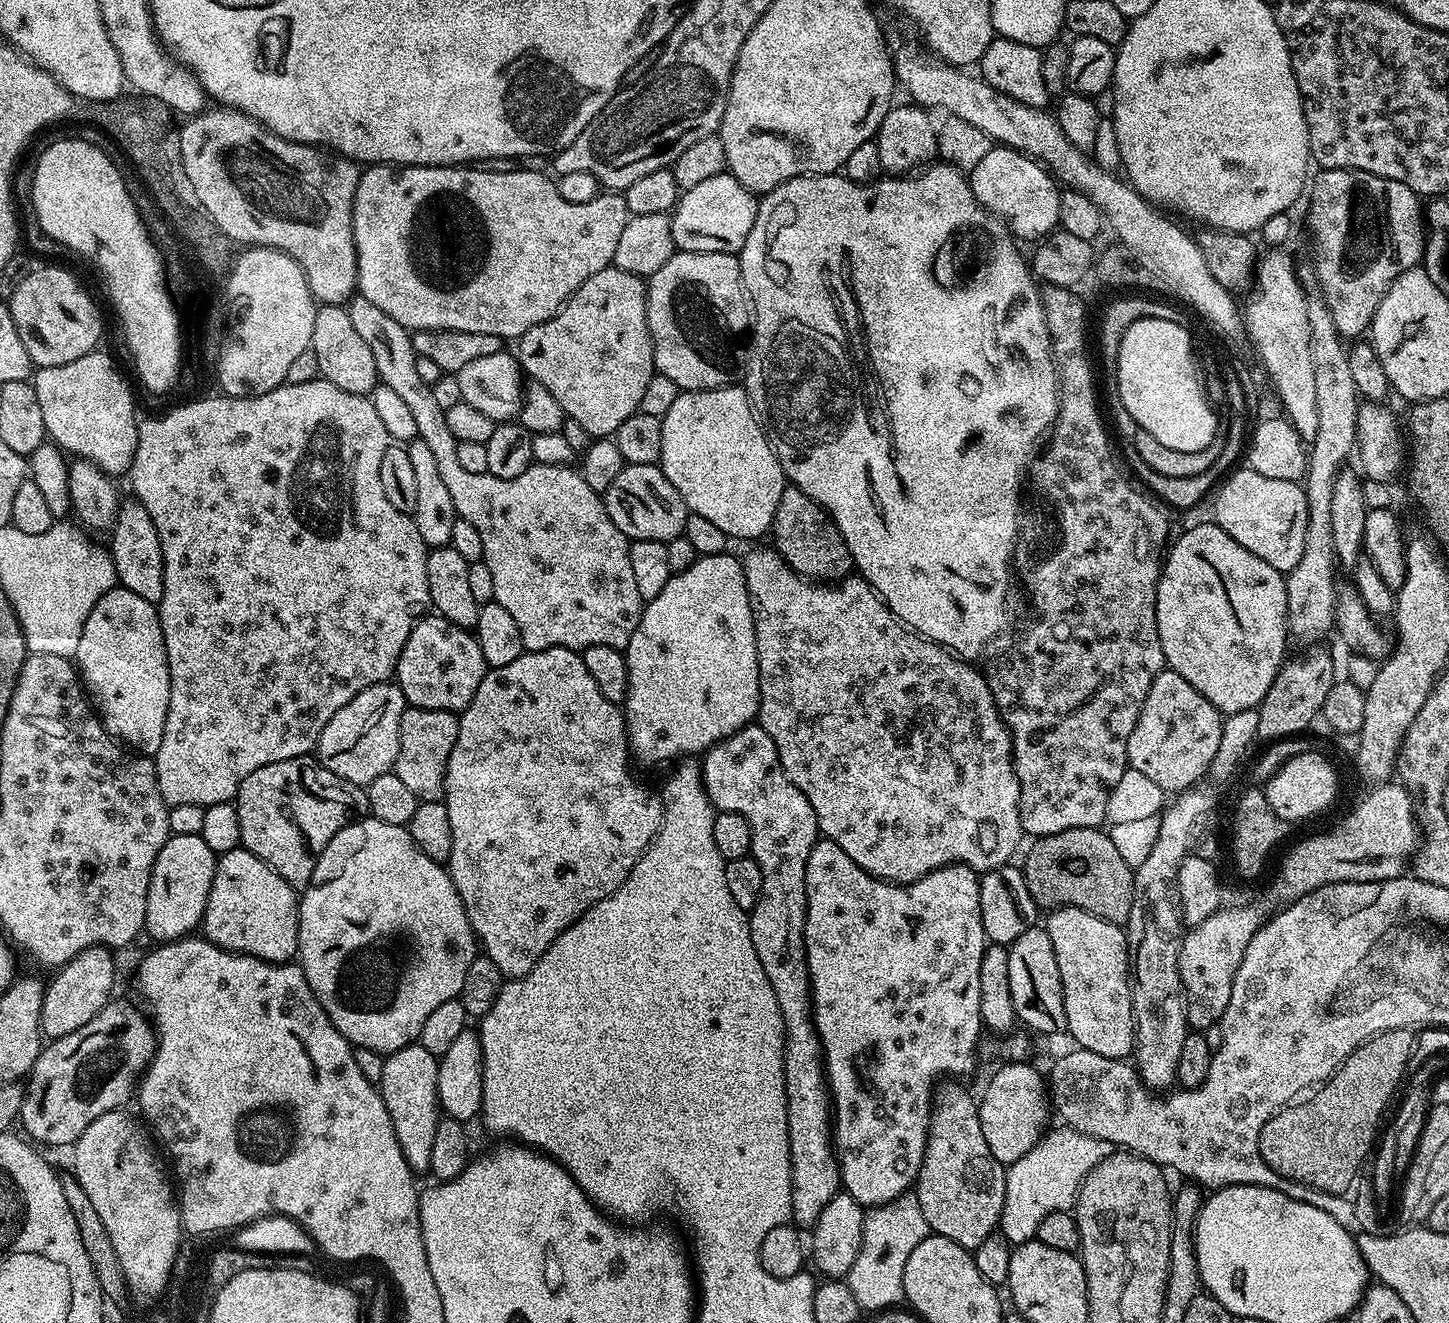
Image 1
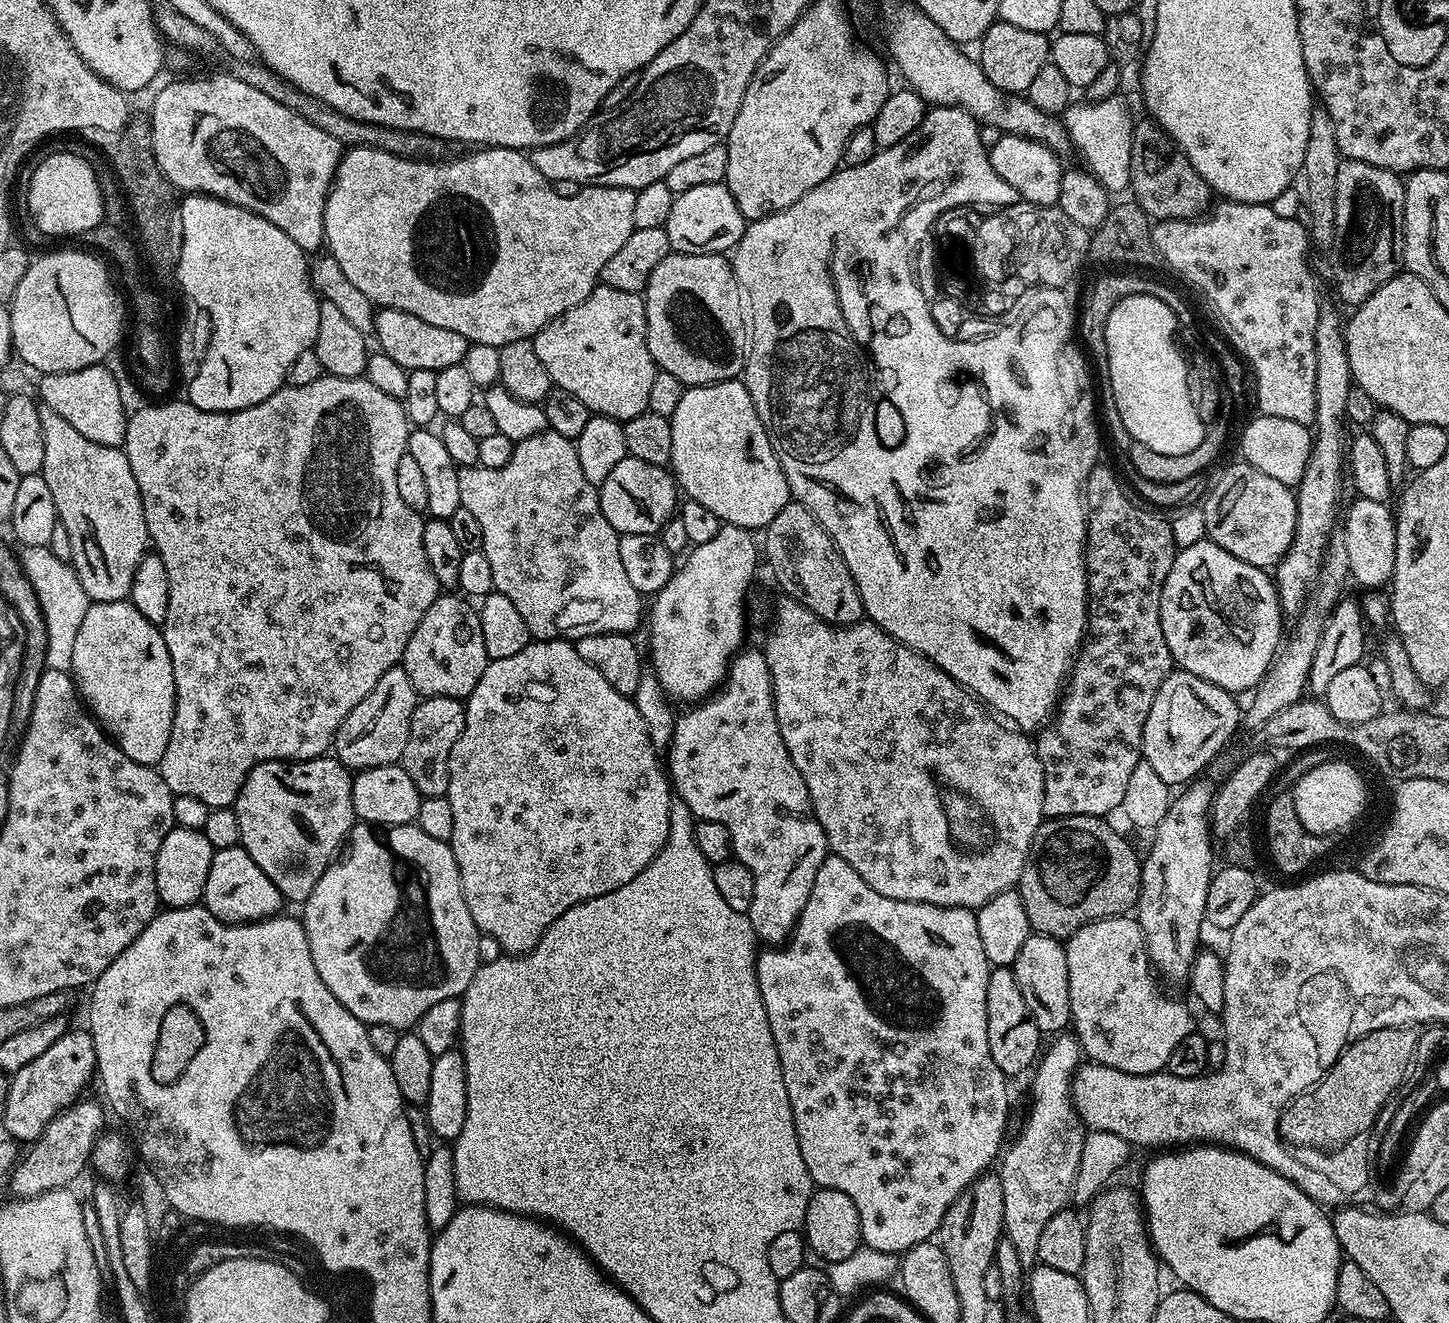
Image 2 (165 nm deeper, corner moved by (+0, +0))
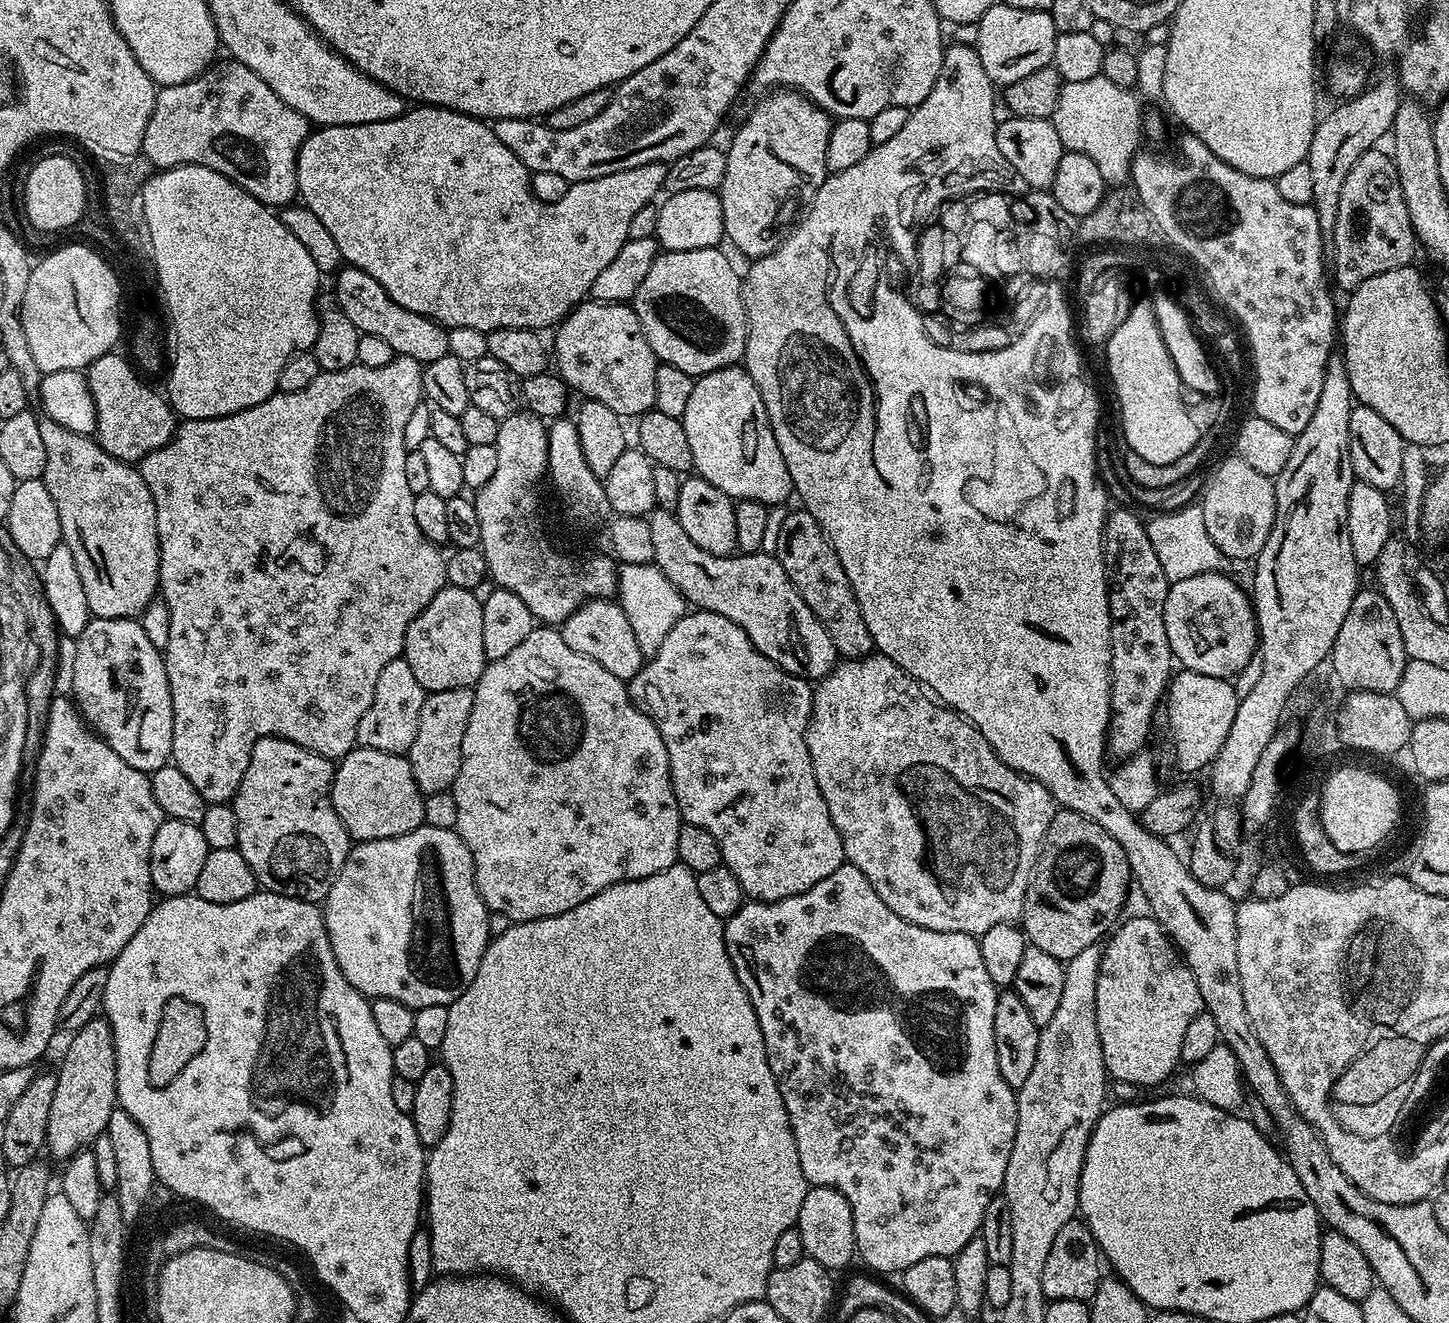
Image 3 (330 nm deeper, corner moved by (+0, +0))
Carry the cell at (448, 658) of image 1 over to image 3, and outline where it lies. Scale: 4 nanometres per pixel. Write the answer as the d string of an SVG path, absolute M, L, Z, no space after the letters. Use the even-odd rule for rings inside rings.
M446 586L434 594L430 606L410 622L404 639L402 659L410 666L414 678L423 686L425 693L442 690L472 688L484 672L484 651L482 650L482 600L476 592Z

